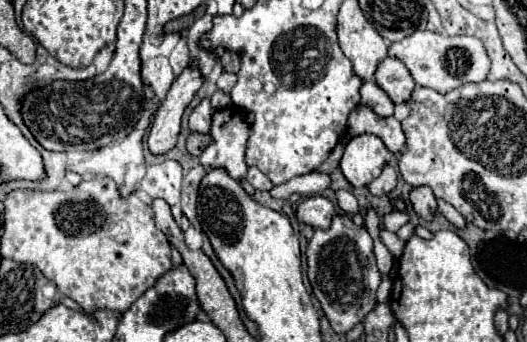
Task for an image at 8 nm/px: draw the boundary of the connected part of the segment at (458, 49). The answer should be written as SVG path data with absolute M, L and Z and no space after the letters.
M417 30L411 36L405 36L399 42L389 46L389 56L399 58L411 72L413 80L419 86L433 88L441 94L467 84L467 82L483 82L489 72L489 58L481 42L473 36L441 36L429 30Z

